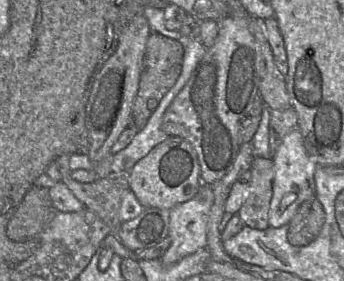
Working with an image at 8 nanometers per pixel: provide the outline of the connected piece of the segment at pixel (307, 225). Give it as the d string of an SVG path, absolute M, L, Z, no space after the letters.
M314 196L304 201L288 223L288 241L294 246L306 246L319 235L325 221L322 204Z

